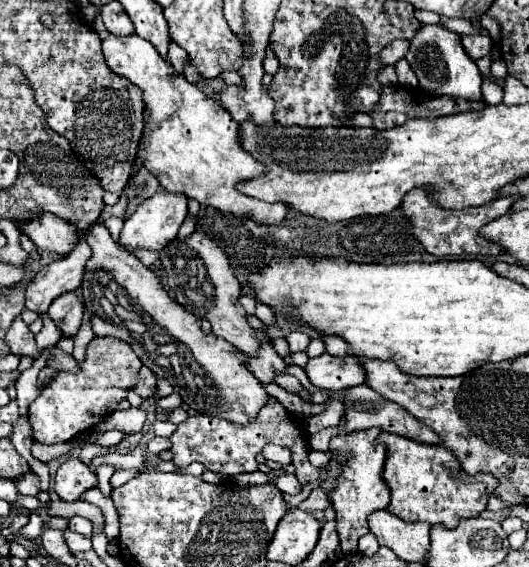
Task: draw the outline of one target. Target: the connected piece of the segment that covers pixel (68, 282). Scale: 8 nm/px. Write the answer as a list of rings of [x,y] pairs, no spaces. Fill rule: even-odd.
[[[81,239],[73,253],[65,255],[59,261],[51,261],[47,267],[43,267],[37,273],[37,277],[27,285],[25,307],[37,313],[45,313],[55,297],[81,287],[85,263],[89,261],[89,257],[89,243]]]

